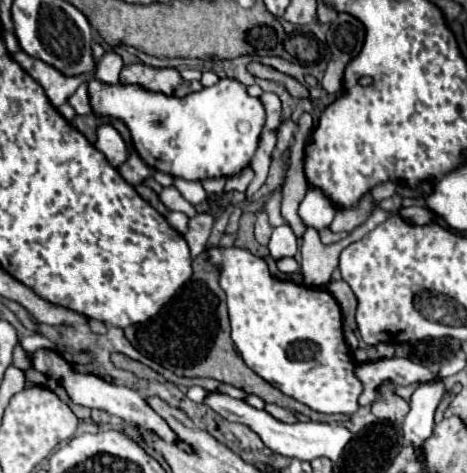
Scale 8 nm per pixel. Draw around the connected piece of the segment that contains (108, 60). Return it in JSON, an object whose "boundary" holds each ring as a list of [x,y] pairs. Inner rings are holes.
{"boundary":[[[105,52],[103,60],[99,62],[99,68],[97,72],[93,74],[93,78],[97,82],[103,82],[103,84],[117,84],[119,82],[119,72],[123,68],[123,62],[121,62],[121,56],[115,54],[115,52]]]}

